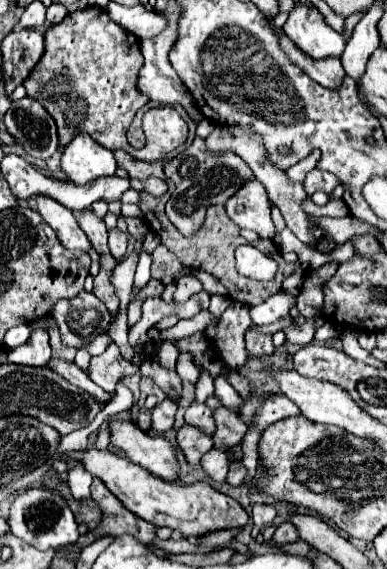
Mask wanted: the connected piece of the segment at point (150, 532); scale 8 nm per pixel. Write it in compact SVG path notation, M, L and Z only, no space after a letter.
M93 478L91 498L101 506L103 520L101 520L101 524L93 532L87 532L85 536L81 536L77 540L79 550L83 550L91 542L99 540L101 536L123 536L123 534L131 534L131 536L135 536L143 544L149 544L155 538L155 526L149 524L149 522L145 522L145 520L141 520L133 512L129 512L109 492L109 488L99 478Z

